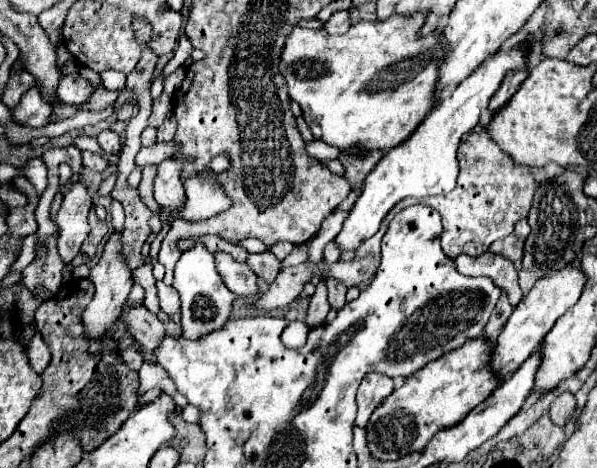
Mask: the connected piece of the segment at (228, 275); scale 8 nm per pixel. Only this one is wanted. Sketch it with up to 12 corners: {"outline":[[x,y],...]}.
{"outline":[[224,252],[216,270],[232,294],[258,294],[256,276]]}

